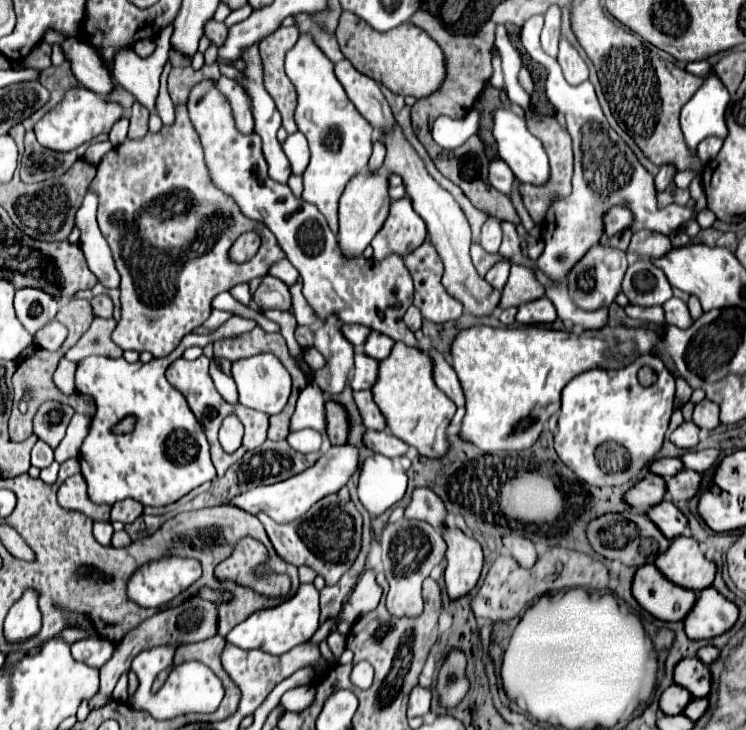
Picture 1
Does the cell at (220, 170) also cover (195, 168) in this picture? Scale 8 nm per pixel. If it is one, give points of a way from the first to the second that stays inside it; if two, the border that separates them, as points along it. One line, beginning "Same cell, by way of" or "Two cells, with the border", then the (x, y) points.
Two cells, with the border (194, 129), (200, 137), (210, 180), (218, 190), (221, 190), (226, 196), (233, 198), (236, 206), (238, 206)

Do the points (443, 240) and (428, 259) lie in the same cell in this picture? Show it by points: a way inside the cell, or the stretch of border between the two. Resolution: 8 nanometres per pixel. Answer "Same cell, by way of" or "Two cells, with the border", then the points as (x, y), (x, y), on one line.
Two cells, with the border (427, 239), (434, 243), (435, 249), (442, 259), (442, 284), (444, 288), (446, 288), (447, 293), (451, 297), (462, 302), (465, 313)

